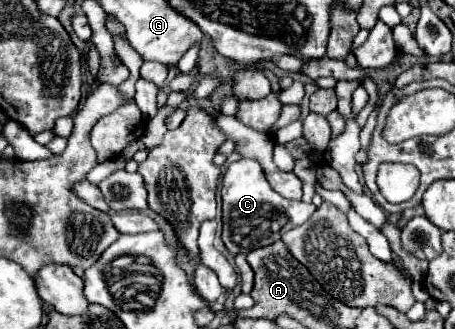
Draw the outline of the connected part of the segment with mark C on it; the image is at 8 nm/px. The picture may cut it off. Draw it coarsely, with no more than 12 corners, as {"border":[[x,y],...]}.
{"border":[[253,159],[221,183],[223,243],[271,245],[305,223],[313,203],[285,199]]}

